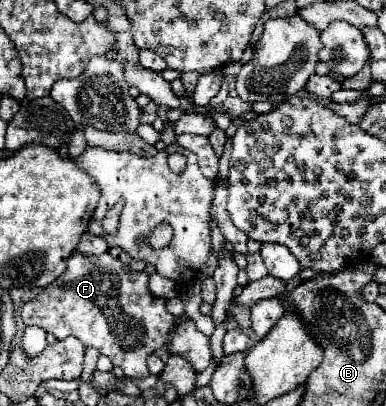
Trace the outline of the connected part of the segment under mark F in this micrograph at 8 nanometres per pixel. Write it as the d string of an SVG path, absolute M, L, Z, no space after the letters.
M106 251L102 255L74 253L66 271L22 307L22 321L24 325L42 327L56 339L72 335L122 367L128 379L144 379L150 375L146 357L168 343L178 317L168 313L166 299L150 293L146 271L134 273Z

